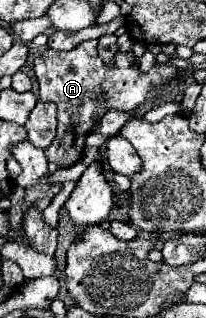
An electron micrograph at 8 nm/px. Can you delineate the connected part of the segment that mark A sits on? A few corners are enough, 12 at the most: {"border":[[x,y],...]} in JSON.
{"border":[[97,39],[35,57],[39,99],[57,105],[45,155],[81,161],[107,111],[133,111],[179,71],[139,73],[135,55],[105,67]]}

